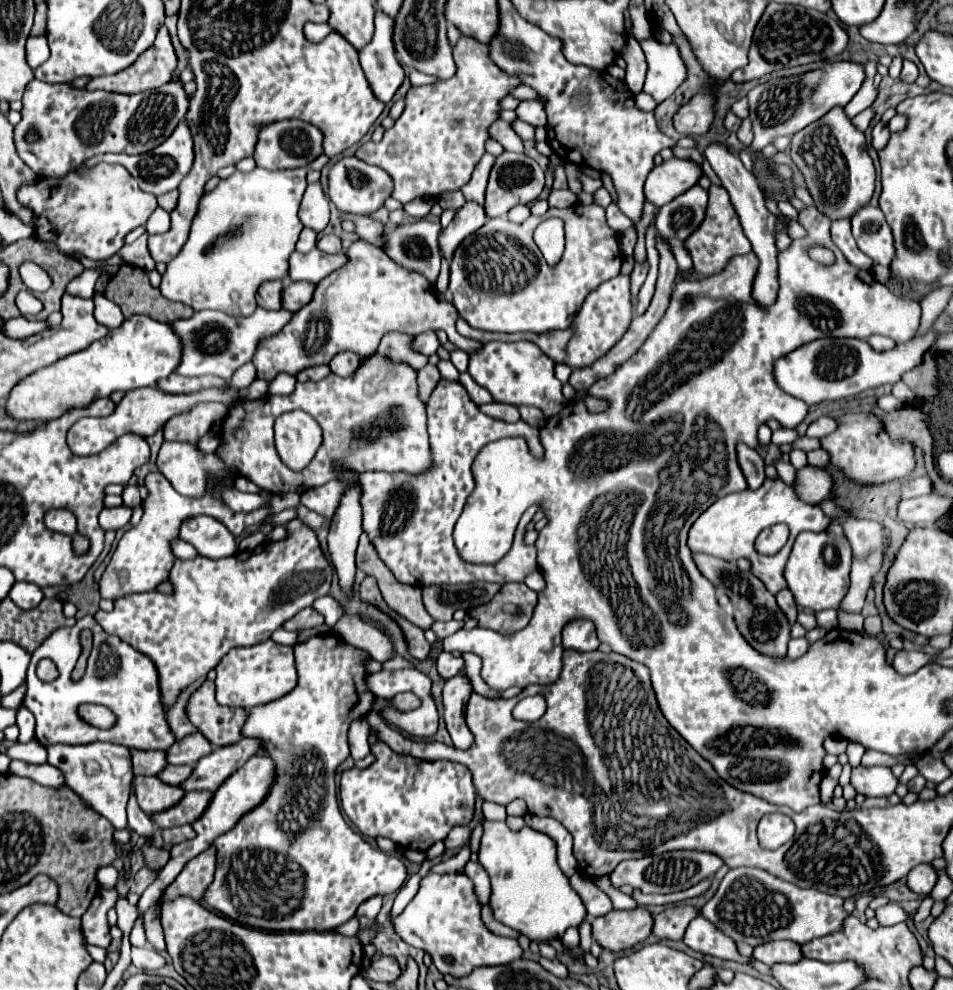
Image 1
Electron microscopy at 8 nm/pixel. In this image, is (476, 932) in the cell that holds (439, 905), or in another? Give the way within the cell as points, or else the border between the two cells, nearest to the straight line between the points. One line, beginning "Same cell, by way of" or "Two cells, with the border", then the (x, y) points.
Same cell, by way of (457, 920)

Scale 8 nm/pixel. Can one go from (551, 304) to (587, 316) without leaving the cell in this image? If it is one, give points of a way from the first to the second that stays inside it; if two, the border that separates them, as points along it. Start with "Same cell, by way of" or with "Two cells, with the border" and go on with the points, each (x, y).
Two cells, with the border (476, 328), (498, 333), (545, 333), (551, 330), (567, 329), (572, 324), (577, 312), (581, 309), (585, 298), (603, 282), (618, 276), (620, 273)

